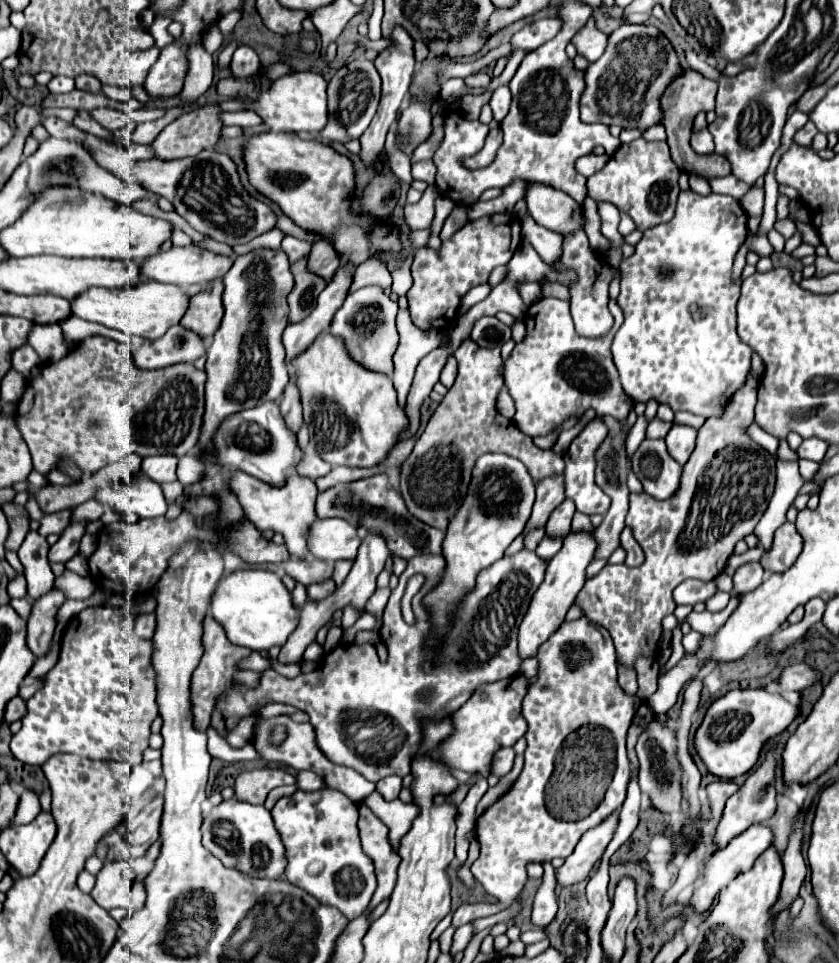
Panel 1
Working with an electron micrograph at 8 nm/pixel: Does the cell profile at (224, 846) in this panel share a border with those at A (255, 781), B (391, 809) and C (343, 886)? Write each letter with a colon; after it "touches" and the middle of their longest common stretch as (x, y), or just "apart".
A: touches (248, 801)
B: apart
C: touches (281, 842)

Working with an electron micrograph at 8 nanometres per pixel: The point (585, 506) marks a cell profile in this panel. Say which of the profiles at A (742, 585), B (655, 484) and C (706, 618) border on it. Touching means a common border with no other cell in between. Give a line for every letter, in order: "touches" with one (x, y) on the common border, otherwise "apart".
A: apart
B: apart
C: apart

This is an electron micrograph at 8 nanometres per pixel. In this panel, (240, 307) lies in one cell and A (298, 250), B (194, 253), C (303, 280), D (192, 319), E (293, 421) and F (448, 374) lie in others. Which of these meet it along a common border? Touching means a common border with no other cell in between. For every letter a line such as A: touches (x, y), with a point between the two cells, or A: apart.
A: touches (286, 253)
B: touches (229, 269)
C: touches (289, 293)
D: touches (223, 310)
E: touches (286, 384)
F: apart

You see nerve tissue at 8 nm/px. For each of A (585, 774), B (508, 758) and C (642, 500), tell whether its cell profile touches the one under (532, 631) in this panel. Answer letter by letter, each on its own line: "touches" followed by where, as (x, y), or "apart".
A: touches (548, 638)
B: apart
C: touches (579, 591)

